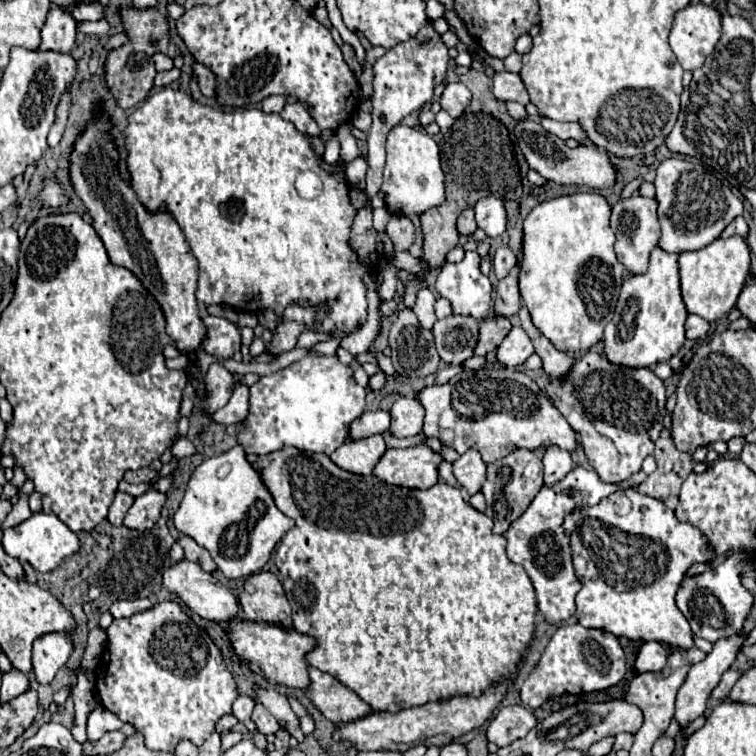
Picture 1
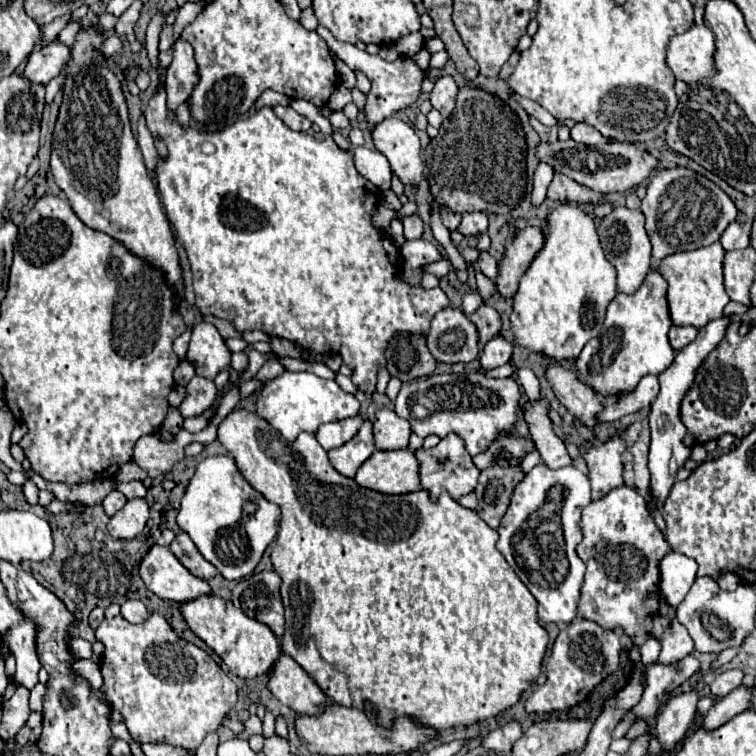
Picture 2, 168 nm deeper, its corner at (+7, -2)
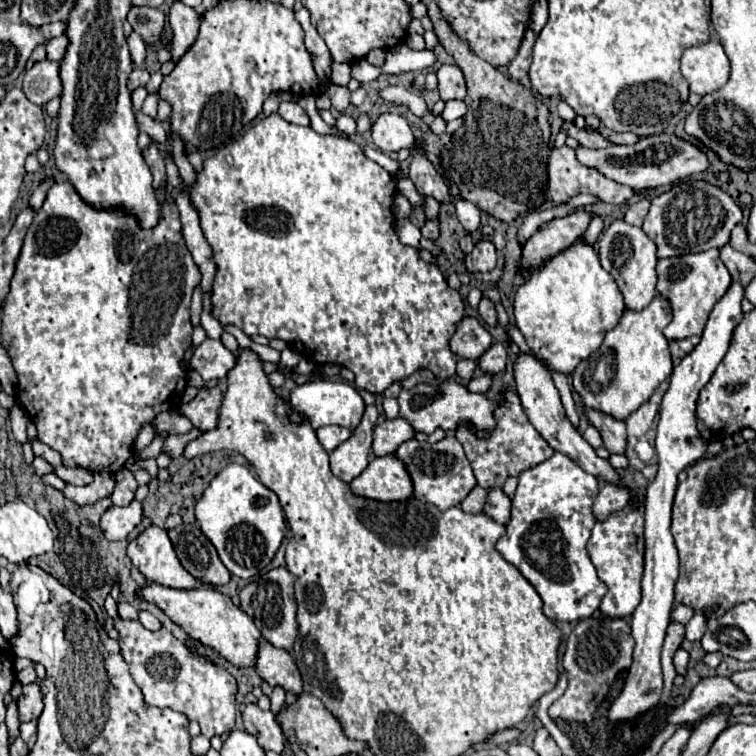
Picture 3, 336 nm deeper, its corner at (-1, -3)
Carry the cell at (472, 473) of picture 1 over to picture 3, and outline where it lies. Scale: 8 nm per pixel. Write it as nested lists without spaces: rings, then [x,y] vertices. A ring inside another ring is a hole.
[[[446,434],[446,438],[442,438],[436,444],[408,440],[396,450],[396,456],[404,458],[404,464],[408,466],[408,472],[412,474],[414,496],[434,504],[438,510],[448,510],[450,506],[460,504],[472,492],[472,488],[478,486],[472,466],[468,458],[464,456],[464,450],[454,434]]]

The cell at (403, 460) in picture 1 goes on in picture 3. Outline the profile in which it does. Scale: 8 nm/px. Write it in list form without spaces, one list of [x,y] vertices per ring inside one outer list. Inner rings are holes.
[[[394,454],[374,458],[368,464],[368,468],[350,482],[350,486],[352,486],[352,492],[372,500],[382,500],[382,502],[406,500],[414,494],[408,468]]]

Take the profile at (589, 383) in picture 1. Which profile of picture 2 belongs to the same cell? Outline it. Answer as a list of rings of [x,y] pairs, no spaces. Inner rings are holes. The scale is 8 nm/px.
[[[616,435],[606,443],[592,447],[584,453],[586,465],[590,469],[590,483],[592,483],[592,501],[604,497],[608,491],[622,487],[622,453],[626,451],[626,441]]]

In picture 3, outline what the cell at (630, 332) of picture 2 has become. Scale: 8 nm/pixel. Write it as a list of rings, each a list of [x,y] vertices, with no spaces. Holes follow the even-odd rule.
[[[656,294],[654,300],[642,310],[624,310],[618,326],[606,334],[602,346],[574,370],[572,384],[582,396],[586,408],[596,408],[624,420],[648,402],[652,392],[672,374],[672,354],[664,336],[664,328],[670,320],[670,300],[662,294]]]

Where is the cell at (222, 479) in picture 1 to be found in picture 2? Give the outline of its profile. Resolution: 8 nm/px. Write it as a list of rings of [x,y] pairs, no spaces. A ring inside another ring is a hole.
[[[218,455],[200,461],[196,467],[196,473],[182,497],[176,521],[180,529],[190,535],[202,557],[208,559],[224,579],[240,581],[256,569],[264,549],[274,541],[278,533],[280,507],[270,503],[244,479],[230,455]]]

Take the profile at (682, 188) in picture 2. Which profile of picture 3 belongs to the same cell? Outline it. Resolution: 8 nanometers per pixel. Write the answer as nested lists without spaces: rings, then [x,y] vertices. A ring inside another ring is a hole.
[[[682,180],[652,200],[642,228],[656,242],[658,258],[672,258],[726,246],[732,228],[740,220],[740,206],[722,188],[706,180]]]

